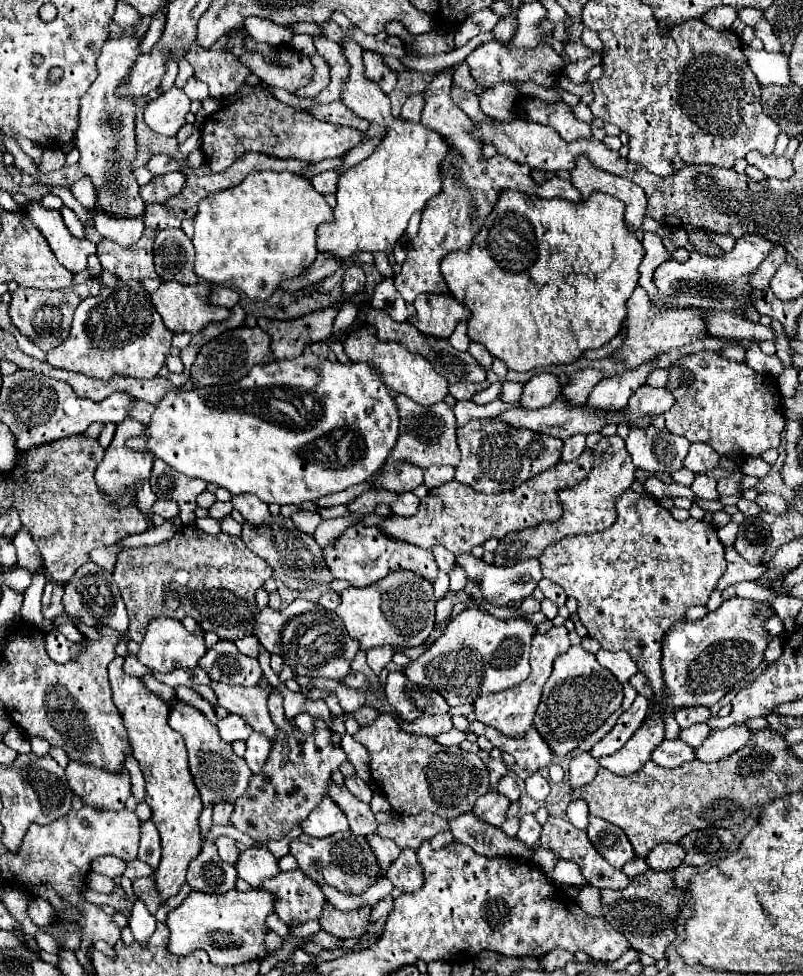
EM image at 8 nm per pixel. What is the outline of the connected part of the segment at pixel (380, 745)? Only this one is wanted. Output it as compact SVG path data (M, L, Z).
M381 713L373 725L361 727L353 737L367 747L371 755L371 777L397 815L431 811L449 821L469 813L477 797L489 789L489 771L475 753L459 747L443 747L425 735L405 733L389 713Z

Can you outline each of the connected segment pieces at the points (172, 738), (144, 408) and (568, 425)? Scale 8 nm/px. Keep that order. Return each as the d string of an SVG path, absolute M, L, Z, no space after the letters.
M115 657L109 663L109 685L113 693L113 703L123 715L131 745L133 745L133 757L139 761L147 797L153 811L153 823L161 833L161 845L163 845L163 857L157 867L155 879L157 879L157 891L161 893L161 899L167 901L169 897L177 895L179 887L185 883L185 873L189 863L199 855L201 851L201 829L199 829L199 815L203 809L199 791L193 783L189 763L187 763L187 749L185 741L181 739L181 733L173 731L167 723L169 717L169 705L145 689L141 677L127 675L123 671L125 657Z
M135 401L135 403L131 403L129 417L135 419L135 421L139 421L139 423L143 423L143 425L147 425L147 423L151 423L151 415L153 415L153 411L155 411L155 407L153 407L151 403Z
M555 399L549 407L545 409L537 409L537 411L521 411L521 409L507 409L499 415L495 415L493 419L497 421L503 421L515 429L529 429L529 431L535 431L535 433L545 433L545 435L551 435L551 437L557 437L557 439L567 439L571 435L577 435L577 433L583 433L583 435L589 435L589 433L595 433L599 431L603 425L609 425L609 423L615 423L619 425L621 423L621 411L617 415L603 415L603 419L599 421L597 415L593 415L593 411L589 411L587 407L569 407L565 403L565 399Z

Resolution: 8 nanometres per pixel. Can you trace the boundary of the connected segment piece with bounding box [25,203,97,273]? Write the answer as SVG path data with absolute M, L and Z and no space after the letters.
M31 203L27 209L27 215L33 219L33 223L39 225L39 231L43 231L43 237L49 241L57 261L69 269L71 273L79 273L85 271L87 265L87 257L97 253L97 245L91 241L81 241L81 239L73 239L73 235L69 235L63 217L59 211L51 211L51 209L43 209L41 203Z

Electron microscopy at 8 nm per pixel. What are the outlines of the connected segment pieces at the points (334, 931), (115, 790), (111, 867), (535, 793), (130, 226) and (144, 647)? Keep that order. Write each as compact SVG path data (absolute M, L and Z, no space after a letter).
M329 901L323 905L319 925L323 931L337 939L347 937L361 937L363 933L369 933L375 929L375 923L371 923L371 905L361 905L353 911L339 911Z
M71 761L65 773L73 795L79 795L87 807L99 811L121 811L127 797L131 795L131 781L127 771L109 773Z
M105 855L105 857L93 859L91 869L101 873L101 875L107 875L107 877L119 877L125 871L125 861L117 859L117 857L111 857L111 855Z
M533 773L531 777L527 777L525 787L529 797L533 797L535 801L543 801L549 795L549 781L541 773Z
M97 211L95 215L95 227L105 239L121 247L131 247L141 239L145 231L143 219L113 219L111 215L105 215L101 211Z
M157 617L147 627L147 633L139 651L139 661L159 673L171 673L175 669L193 669L197 667L197 661L201 659L201 655L207 651L203 635L205 635L203 631L197 631L197 633L187 631L183 623L177 619Z

